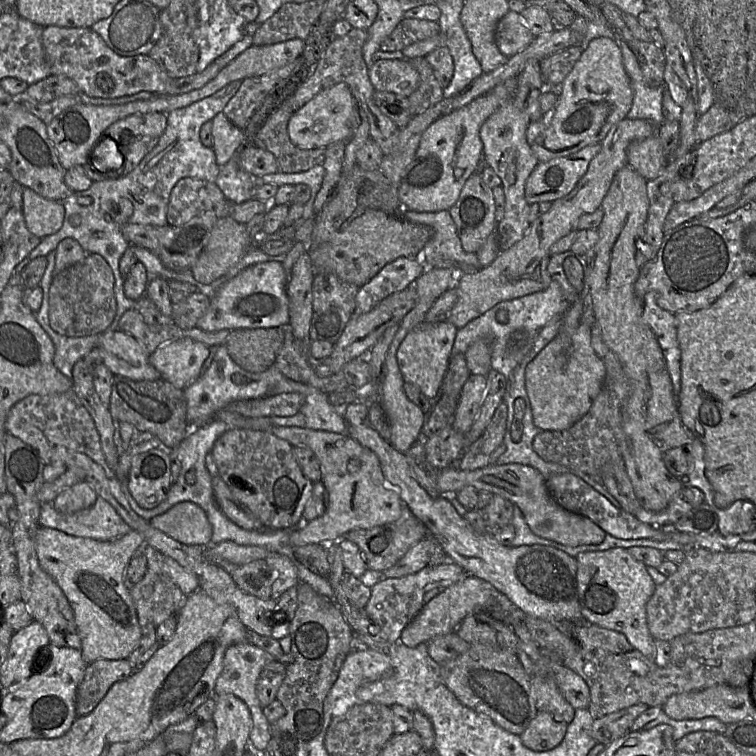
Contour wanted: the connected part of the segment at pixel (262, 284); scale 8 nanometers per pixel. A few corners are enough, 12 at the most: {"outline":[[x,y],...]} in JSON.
{"outline":[[282,263],[240,271],[210,298],[207,332],[289,326]]}

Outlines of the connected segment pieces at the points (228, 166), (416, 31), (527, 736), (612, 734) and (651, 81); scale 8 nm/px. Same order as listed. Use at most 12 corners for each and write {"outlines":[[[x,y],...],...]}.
{"outlines":[[[238,153],[220,167],[215,184],[232,204],[255,197],[254,178]],[[404,18],[380,44],[402,51],[441,33],[438,22]],[[539,711],[520,735],[530,750],[563,741],[567,723]],[[638,704],[597,718],[591,736],[608,746],[648,708]],[[653,41],[626,43],[649,87],[664,84],[666,58]]]}

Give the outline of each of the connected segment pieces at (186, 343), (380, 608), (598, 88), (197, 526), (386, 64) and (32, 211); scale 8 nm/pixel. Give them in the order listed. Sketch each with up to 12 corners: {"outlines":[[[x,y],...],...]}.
{"outlines":[[[190,338],[149,356],[161,378],[186,389],[201,376],[209,347]],[[451,559],[401,578],[374,577],[367,616],[391,645],[433,588],[467,577]],[[594,38],[559,87],[539,162],[601,143],[633,90],[619,42]],[[193,502],[149,522],[183,544],[211,545],[212,525]],[[406,59],[369,69],[375,91],[409,97],[420,83]],[[23,187],[22,213],[39,238],[63,225],[65,209]]]}

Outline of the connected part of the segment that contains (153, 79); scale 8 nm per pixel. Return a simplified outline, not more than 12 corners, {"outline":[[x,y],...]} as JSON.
{"outline":[[43,27],[51,75],[89,97],[166,95],[148,55],[118,55],[91,28]]}

